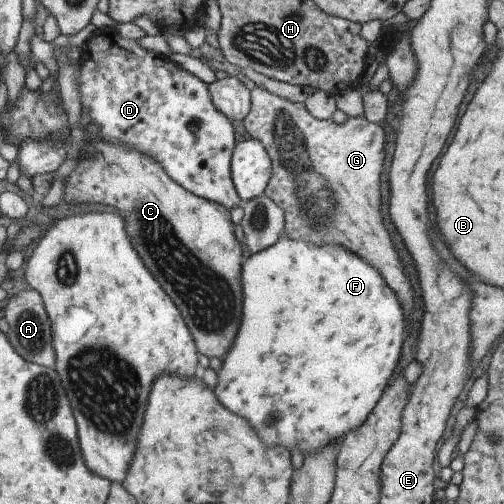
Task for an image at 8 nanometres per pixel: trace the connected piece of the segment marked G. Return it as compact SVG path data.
M255 86L250 91L250 109L242 120L245 132L253 140L258 140L271 161L271 176L266 189L262 192L270 198L284 214L282 233L294 241L315 244L331 242L343 246L363 258L367 264L375 266L379 272L383 268L383 282L395 292L399 306L403 308L405 322L413 312L413 290L405 276L403 264L395 252L389 232L383 227L379 213L381 192L379 192L379 172L383 164L383 129L365 120L365 118L347 117L342 125L331 120L319 121L309 114L303 103L293 103L277 95L270 94L261 87Z

